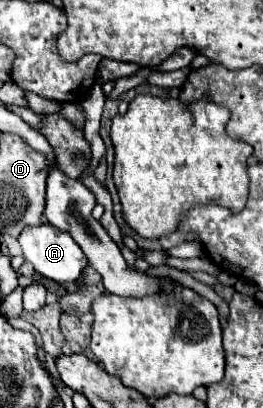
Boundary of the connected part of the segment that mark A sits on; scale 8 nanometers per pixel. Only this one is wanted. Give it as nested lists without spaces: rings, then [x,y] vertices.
[[[43,223],[39,227],[27,227],[23,235],[19,235],[19,243],[23,249],[25,261],[29,261],[37,273],[45,275],[47,279],[53,279],[57,283],[73,283],[81,277],[83,269],[87,267],[87,257],[83,255],[81,247],[71,239],[71,235],[51,227],[49,223]]]

